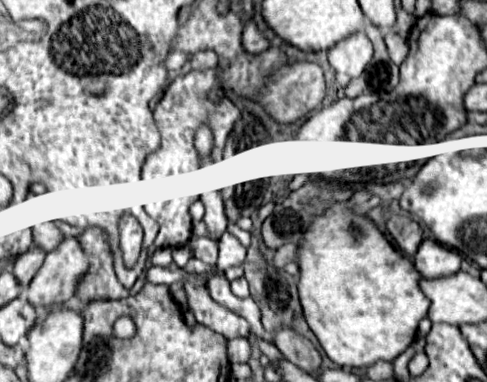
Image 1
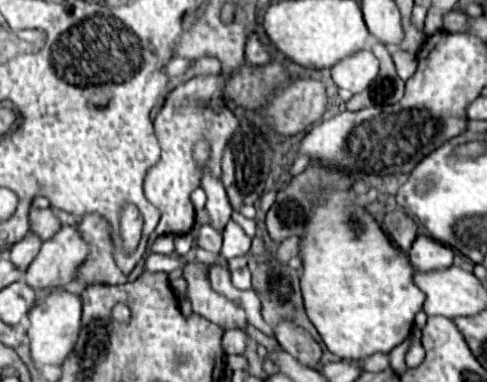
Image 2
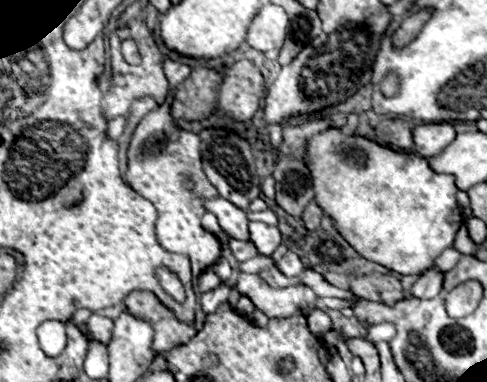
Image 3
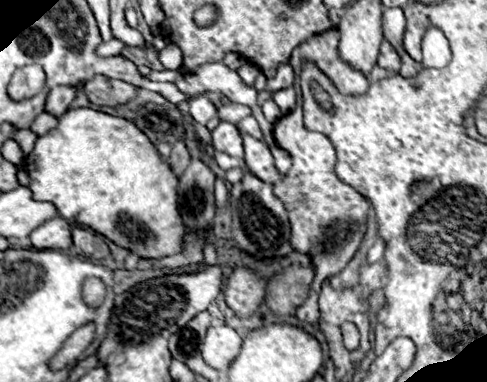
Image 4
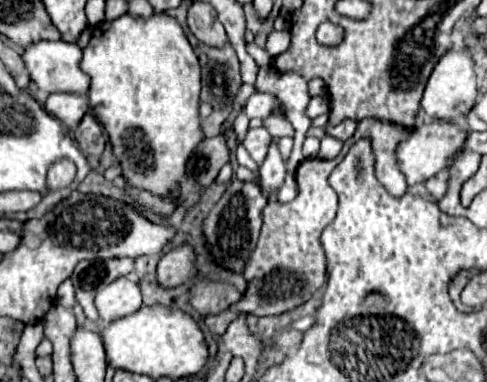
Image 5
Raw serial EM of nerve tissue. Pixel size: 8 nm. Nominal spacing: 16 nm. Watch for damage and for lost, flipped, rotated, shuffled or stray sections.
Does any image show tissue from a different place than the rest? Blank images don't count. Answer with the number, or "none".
none

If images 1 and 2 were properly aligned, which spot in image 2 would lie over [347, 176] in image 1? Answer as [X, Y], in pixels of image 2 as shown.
[345, 164]

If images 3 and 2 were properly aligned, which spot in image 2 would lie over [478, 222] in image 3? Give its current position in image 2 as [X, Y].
[420, 348]

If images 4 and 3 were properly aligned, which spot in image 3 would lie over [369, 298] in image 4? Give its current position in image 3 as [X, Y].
[115, 86]

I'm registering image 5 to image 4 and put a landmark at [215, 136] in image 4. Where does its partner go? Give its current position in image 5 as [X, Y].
[249, 133]

